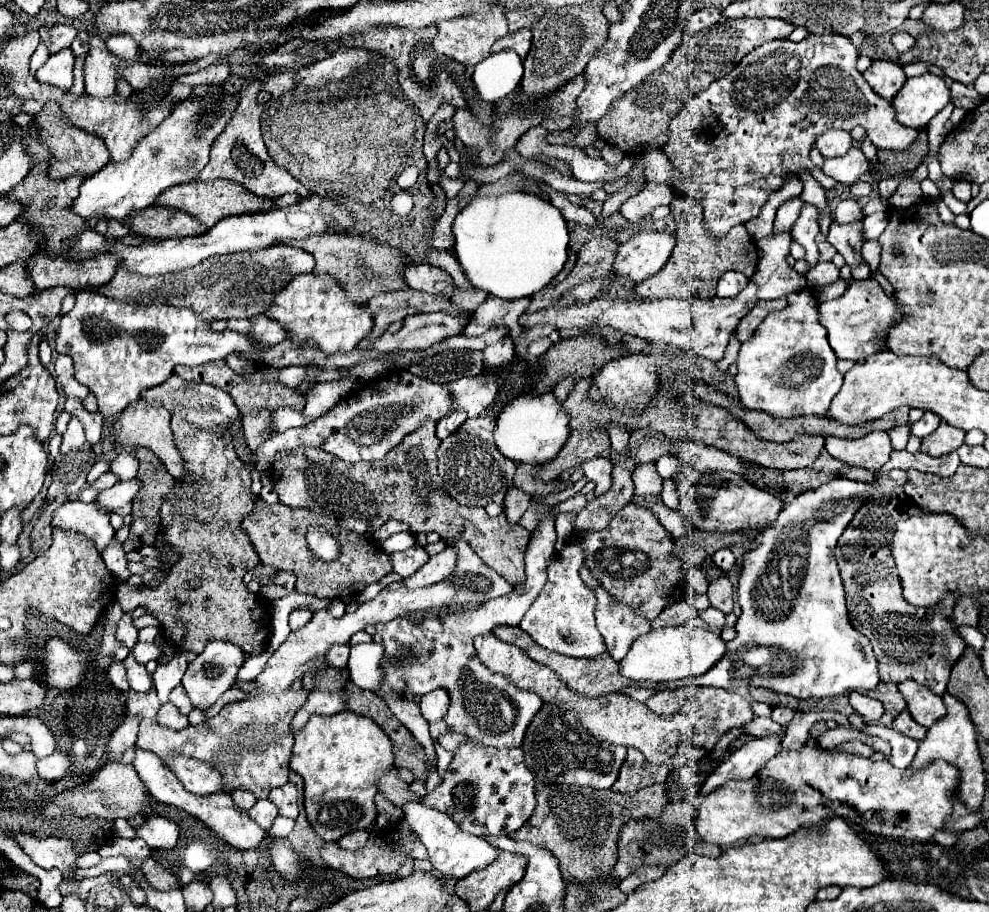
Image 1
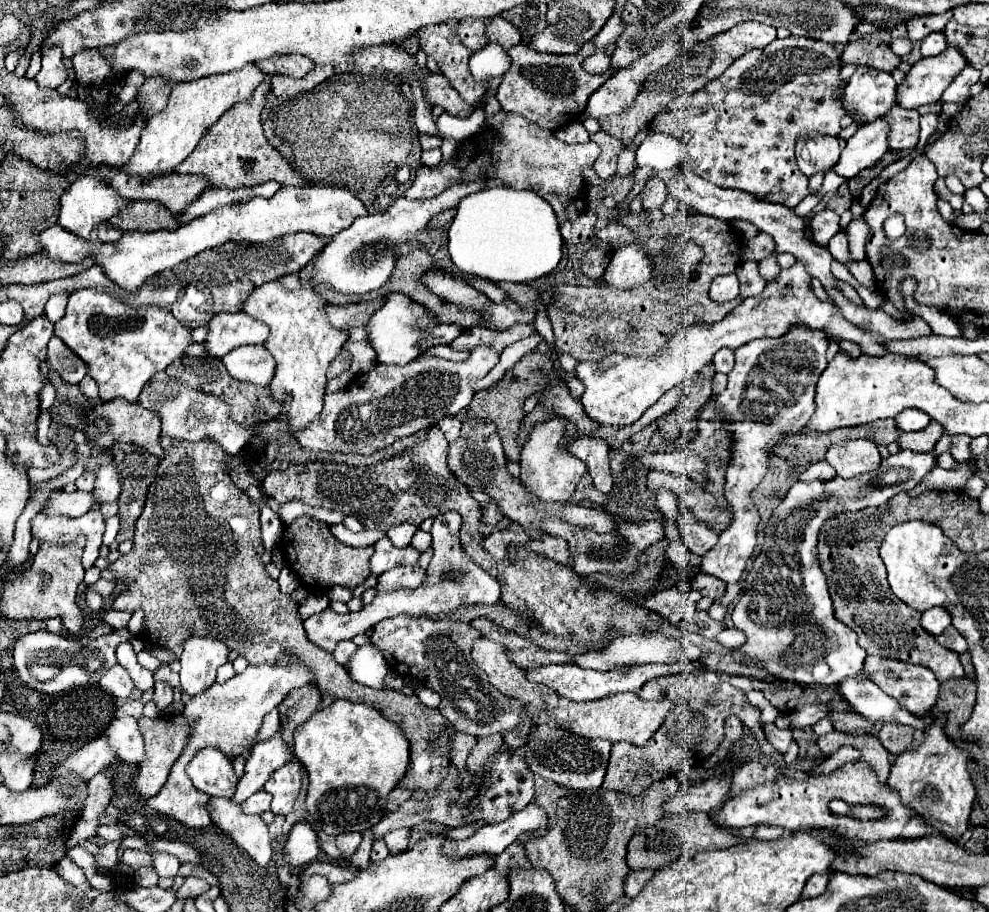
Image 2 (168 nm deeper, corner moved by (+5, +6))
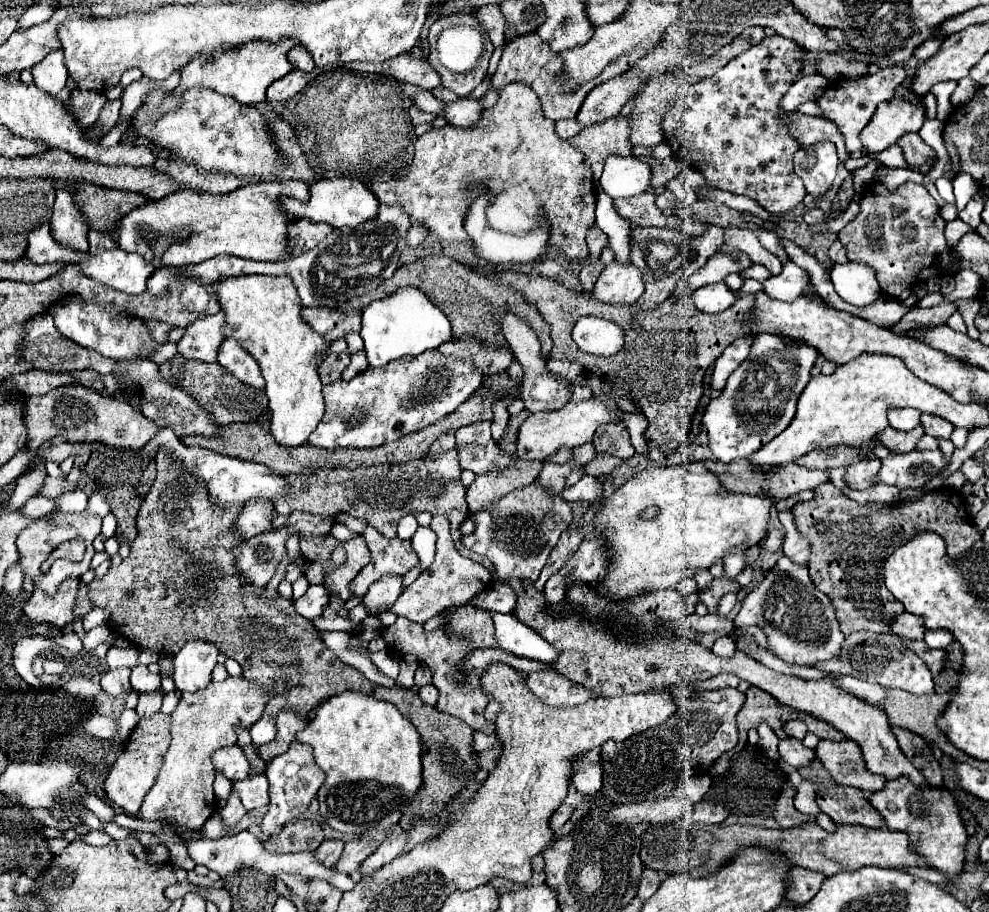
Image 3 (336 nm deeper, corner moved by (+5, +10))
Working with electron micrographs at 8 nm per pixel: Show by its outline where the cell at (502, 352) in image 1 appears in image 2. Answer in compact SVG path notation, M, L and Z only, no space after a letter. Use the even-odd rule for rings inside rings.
M480 345L462 363L440 357L420 357L402 367L376 363L368 373L360 373L352 381L348 393L344 389L324 395L322 413L294 437L302 447L312 451L370 455L428 425L436 425L446 415L466 409L474 397L470 379L484 377L498 361L500 353L496 349Z

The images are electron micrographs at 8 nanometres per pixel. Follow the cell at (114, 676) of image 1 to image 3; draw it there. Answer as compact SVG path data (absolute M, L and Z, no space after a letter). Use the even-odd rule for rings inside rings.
M124 667L124 669L114 669L114 671L108 671L104 677L102 677L102 689L112 695L112 697L118 697L126 691L130 691L130 669Z

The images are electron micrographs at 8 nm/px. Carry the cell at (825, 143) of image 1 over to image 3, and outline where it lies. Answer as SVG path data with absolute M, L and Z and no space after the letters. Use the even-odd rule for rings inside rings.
M820 141L810 149L798 149L794 153L794 173L802 179L806 193L820 199L832 185L840 159L834 143Z

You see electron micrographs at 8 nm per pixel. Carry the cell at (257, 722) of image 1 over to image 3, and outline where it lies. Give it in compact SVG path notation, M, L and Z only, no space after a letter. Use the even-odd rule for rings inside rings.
M154 713L154 717L146 717L146 721L138 721L136 729L126 741L124 751L116 759L112 771L108 773L104 781L104 789L108 799L124 809L128 815L136 815L144 795L150 791L150 785L154 785L154 777L158 775L158 765L162 765L162 753L166 751L166 745L170 745L170 715Z

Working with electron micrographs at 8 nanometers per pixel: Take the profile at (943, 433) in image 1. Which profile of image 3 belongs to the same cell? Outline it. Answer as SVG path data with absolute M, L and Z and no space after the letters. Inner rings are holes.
M886 427L882 433L876 433L878 441L886 449L890 449L894 453L908 453L908 451L912 451L922 435L924 435L922 427L914 427L912 431L896 431L892 427Z

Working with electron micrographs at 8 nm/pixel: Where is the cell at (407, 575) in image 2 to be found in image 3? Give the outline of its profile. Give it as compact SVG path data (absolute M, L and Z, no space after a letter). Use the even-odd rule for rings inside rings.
M386 575L370 585L370 591L362 597L362 605L366 607L368 613L380 615L384 613L382 607L390 609L394 601L400 597L400 593L402 593L402 577Z

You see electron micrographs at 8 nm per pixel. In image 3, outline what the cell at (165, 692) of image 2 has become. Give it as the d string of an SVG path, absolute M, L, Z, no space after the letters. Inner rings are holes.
M140 693L138 705L134 711L138 713L138 719L142 719L142 717L150 717L156 711L160 711L160 705L162 705L160 693Z

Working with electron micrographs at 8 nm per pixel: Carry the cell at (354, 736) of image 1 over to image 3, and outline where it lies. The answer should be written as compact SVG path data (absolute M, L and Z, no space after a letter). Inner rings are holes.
M344 691L324 701L296 739L300 743L312 745L314 759L326 773L326 781L318 791L320 813L324 821L340 833L360 835L374 829L376 825L380 831L390 833L398 825L400 817L410 807L410 801L416 797L422 785L420 733L392 703L378 701L358 691Z

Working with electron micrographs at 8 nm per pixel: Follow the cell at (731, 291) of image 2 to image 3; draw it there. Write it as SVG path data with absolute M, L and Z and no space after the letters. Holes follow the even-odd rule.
M714 283L698 289L692 295L692 301L702 313L720 313L734 303L734 293L724 283Z

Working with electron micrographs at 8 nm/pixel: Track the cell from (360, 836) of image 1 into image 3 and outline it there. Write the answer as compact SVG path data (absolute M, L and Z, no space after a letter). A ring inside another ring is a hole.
M324 839L318 849L314 851L314 857L324 865L324 867L334 867L344 851L344 841L340 839Z

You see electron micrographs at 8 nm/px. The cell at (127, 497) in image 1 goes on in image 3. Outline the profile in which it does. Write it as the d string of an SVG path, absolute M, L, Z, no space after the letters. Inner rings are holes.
M30 497L22 507L20 511L24 513L24 517L30 517L30 519L40 519L40 517L46 517L54 511L54 499L48 499L48 497Z

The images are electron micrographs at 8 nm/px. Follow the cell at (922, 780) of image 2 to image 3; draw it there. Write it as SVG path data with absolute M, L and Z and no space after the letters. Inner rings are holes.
M902 777L902 781L888 781L882 791L868 795L868 803L882 815L886 829L908 833L912 849L926 857L930 869L940 871L948 879L964 871L964 847L968 835L958 815L958 805L946 789L918 789Z

